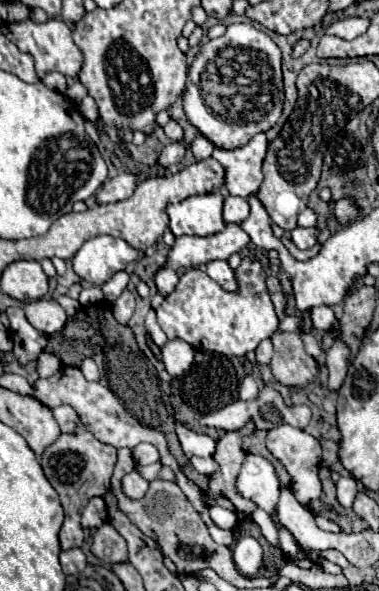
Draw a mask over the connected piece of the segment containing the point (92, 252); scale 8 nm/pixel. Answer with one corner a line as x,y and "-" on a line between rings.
95,236
87,240
73,256
73,270
83,280
103,286
115,272
125,270
129,262
137,260
139,252
125,240
113,236

